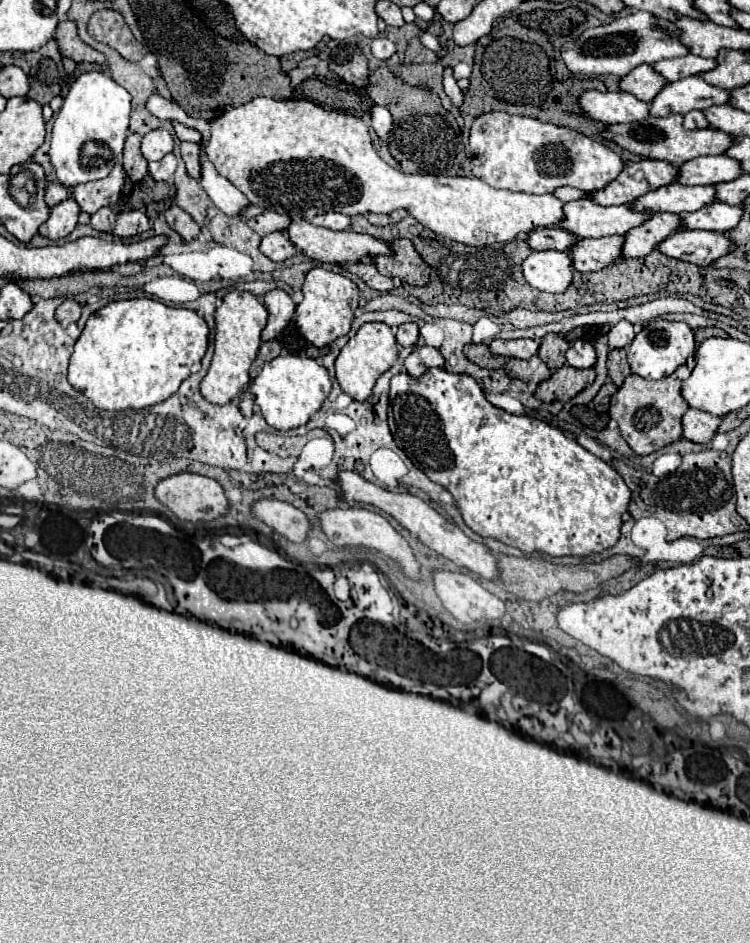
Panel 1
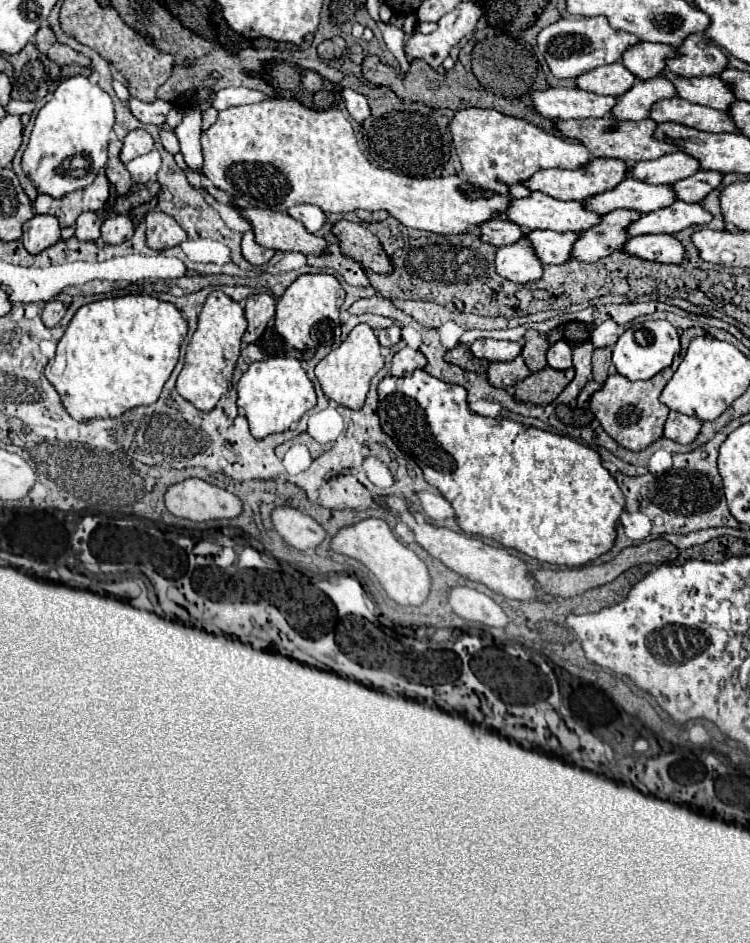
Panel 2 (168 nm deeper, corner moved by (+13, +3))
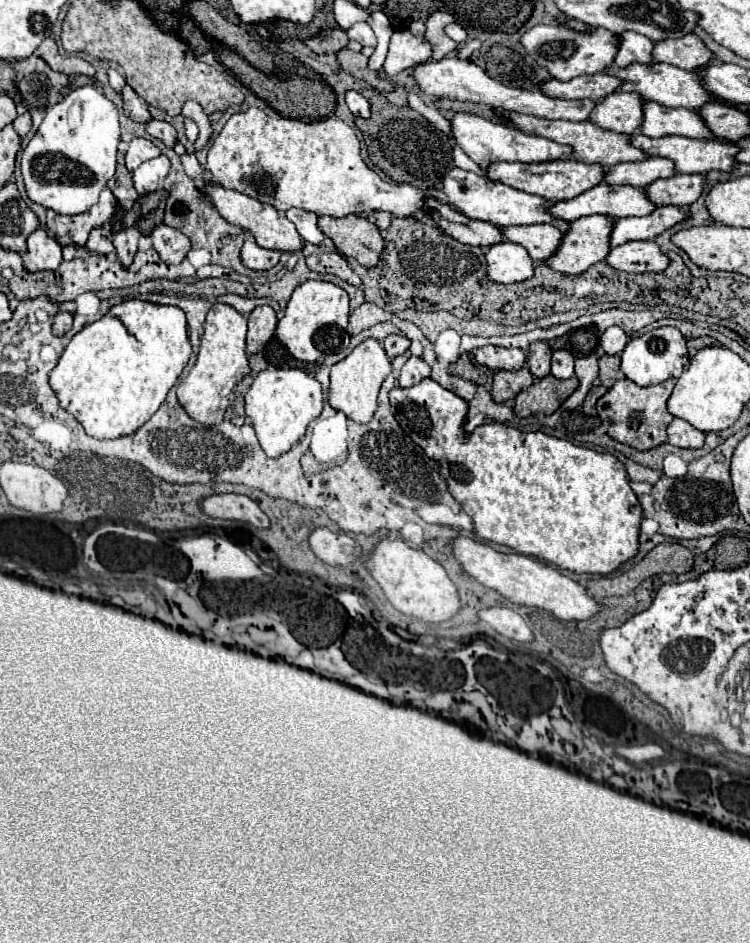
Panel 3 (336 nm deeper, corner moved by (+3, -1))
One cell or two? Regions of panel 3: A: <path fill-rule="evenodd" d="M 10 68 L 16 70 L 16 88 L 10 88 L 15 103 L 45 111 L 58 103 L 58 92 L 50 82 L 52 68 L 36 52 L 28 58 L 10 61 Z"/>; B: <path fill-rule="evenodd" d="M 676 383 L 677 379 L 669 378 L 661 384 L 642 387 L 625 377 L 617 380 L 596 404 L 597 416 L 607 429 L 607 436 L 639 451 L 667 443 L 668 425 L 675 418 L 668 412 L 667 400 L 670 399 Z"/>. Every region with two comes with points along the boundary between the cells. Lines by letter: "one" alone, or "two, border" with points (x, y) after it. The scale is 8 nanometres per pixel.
A: one
B: one

